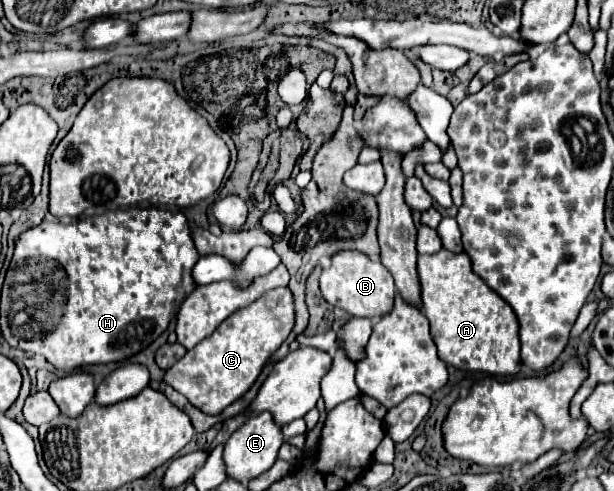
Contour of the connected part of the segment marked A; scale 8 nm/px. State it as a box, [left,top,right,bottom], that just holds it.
[418,250,522,376]

